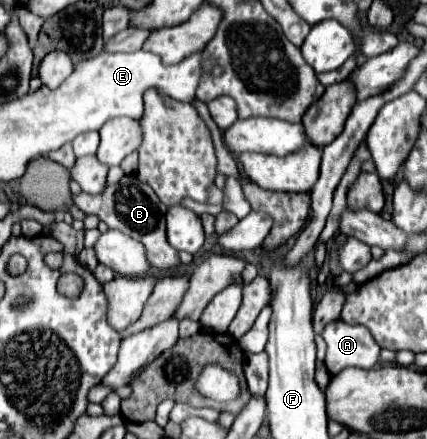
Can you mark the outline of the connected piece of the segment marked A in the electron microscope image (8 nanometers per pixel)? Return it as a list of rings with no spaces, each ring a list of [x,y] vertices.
[[[337,319],[323,329],[323,339],[327,343],[325,365],[331,375],[337,375],[345,367],[373,369],[379,363],[381,349],[361,325],[349,325]]]

